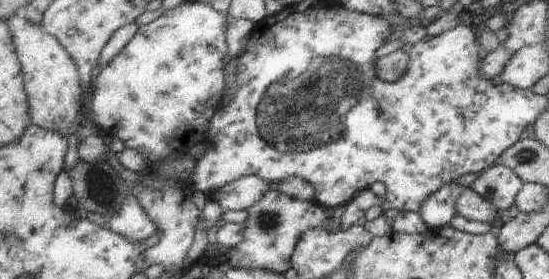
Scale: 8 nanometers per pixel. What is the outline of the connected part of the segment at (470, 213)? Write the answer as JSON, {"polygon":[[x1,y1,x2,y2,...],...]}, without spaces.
{"polygon":[[469,186,465,187,463,195,459,195,457,199,457,214,475,222,492,223,495,228,498,227,500,214,495,211,493,203,477,195]]}

